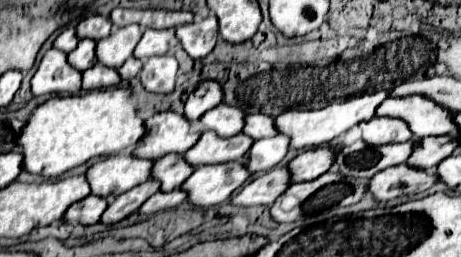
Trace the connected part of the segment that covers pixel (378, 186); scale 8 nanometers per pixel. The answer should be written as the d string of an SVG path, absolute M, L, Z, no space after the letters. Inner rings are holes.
M402 163L376 173L368 183L368 193L376 201L390 201L400 195L416 195L432 187L434 183L434 175L428 175L420 169L412 169L406 163Z

